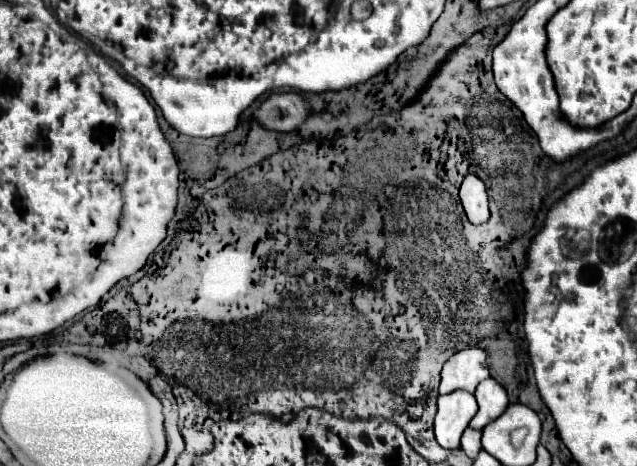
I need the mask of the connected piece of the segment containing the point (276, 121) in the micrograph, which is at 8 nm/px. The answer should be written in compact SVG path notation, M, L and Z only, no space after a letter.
M273 94L255 112L255 118L269 130L289 132L303 122L307 112L309 106L299 94Z

